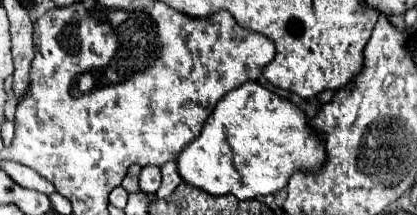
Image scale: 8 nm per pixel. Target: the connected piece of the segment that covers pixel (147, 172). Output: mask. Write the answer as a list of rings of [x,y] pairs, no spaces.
[[[144,166],[140,172],[140,188],[146,194],[154,194],[162,182],[162,174],[158,166]]]

